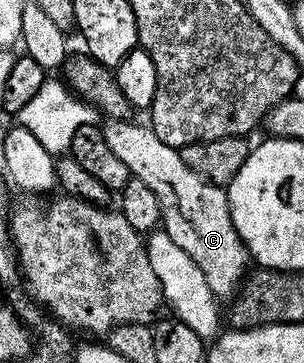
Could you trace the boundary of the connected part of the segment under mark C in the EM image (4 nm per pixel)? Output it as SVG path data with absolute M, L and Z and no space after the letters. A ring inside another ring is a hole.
M110 120L105 124L108 148L128 164L133 177L144 180L144 184L156 192L164 211L166 234L172 236L173 242L184 248L192 260L196 260L196 268L204 272L204 280L208 280L208 288L212 288L215 299L233 299L252 259L236 232L236 224L232 224L226 190L196 176L196 172L184 164L181 153L156 137L149 125L133 126L135 123L130 120Z

